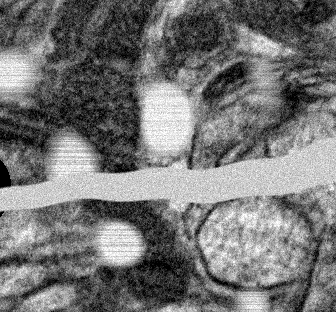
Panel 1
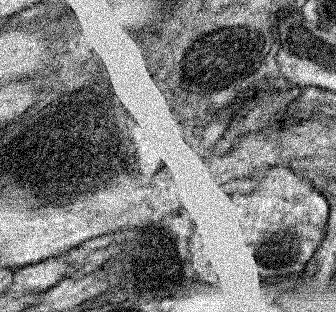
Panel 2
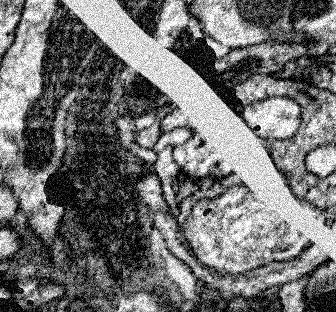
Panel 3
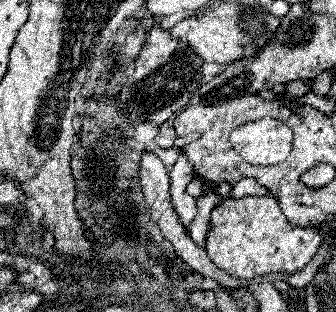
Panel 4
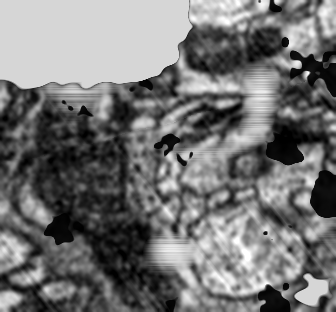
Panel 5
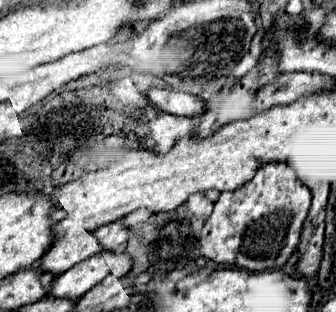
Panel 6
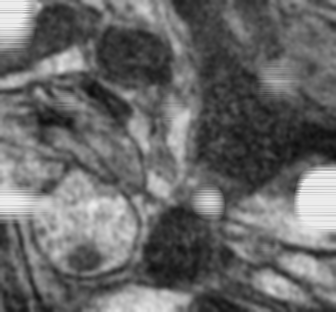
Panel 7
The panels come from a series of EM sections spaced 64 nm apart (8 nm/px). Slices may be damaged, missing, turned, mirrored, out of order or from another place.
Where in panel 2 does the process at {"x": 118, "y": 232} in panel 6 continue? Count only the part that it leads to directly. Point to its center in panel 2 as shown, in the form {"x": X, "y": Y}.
{"x": 84, "y": 260}

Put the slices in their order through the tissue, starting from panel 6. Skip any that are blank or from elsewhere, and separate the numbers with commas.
6, 2, 7, 1, 5, 3, 4

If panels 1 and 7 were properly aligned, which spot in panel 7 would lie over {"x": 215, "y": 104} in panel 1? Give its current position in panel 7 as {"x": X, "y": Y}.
{"x": 118, "y": 121}

